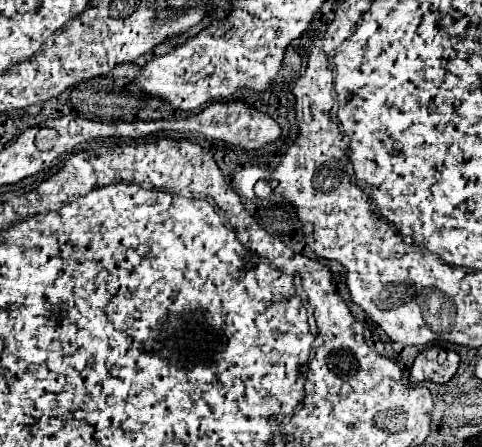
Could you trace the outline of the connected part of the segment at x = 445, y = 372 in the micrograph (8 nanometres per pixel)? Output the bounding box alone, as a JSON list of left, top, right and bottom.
[410,347,458,383]

